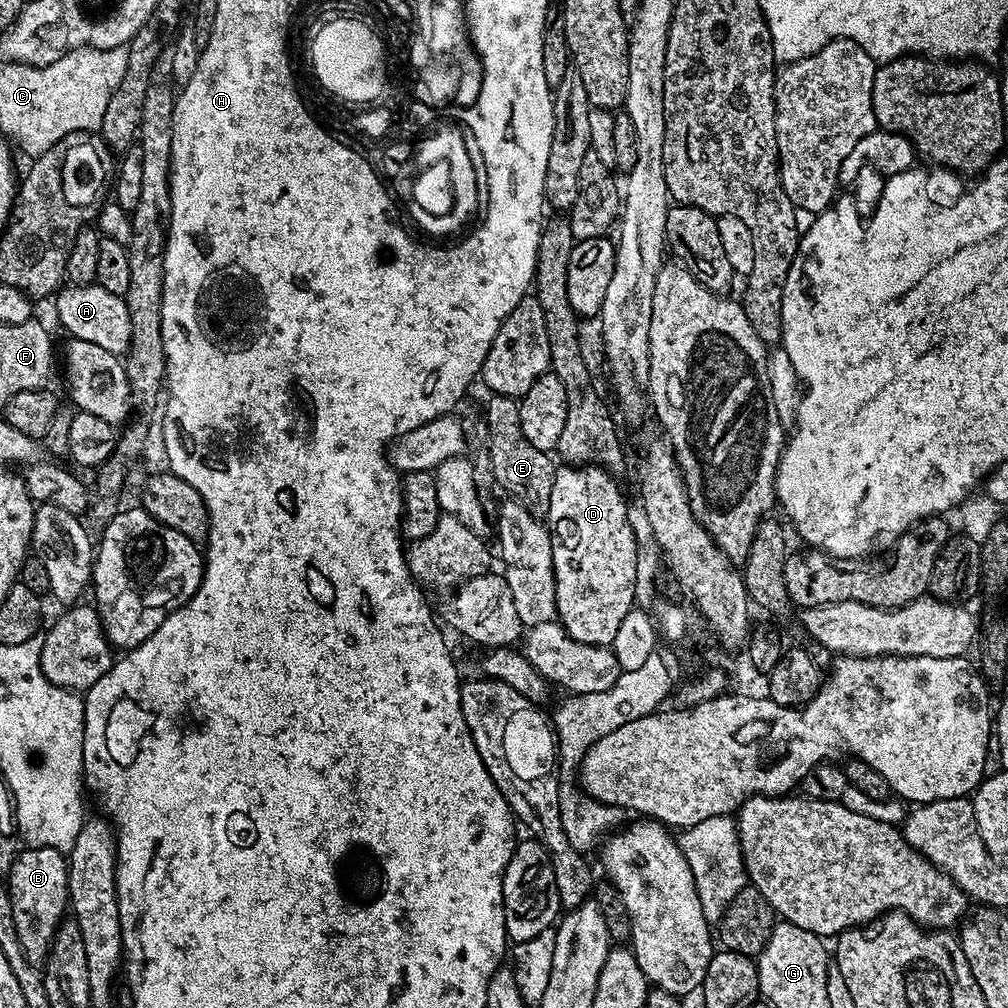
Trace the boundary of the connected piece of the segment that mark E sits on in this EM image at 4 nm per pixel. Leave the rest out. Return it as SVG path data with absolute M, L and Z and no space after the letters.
M487 397L488 405L484 408L484 424L488 427L488 460L492 463L492 476L508 491L507 495L516 500L530 514L541 518L547 517L550 506L550 490L554 490L554 478L557 465L552 464L553 457L549 453L538 450L522 434L522 418L517 397Z

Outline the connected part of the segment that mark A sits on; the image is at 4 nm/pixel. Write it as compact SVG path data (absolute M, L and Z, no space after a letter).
M72 284L61 287L55 293L56 316L60 324L69 333L71 339L82 342L94 342L110 350L115 356L123 357L132 345L132 327L130 326L130 310L123 296L110 294L101 284Z

